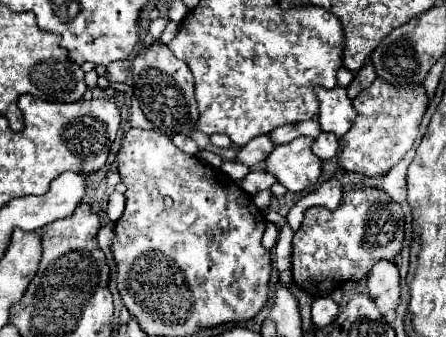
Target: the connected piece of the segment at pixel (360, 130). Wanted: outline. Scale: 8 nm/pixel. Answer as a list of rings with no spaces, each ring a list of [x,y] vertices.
[[[377,77],[369,89],[361,91],[353,99],[357,119],[341,137],[341,151],[337,155],[339,167],[347,173],[357,173],[363,177],[389,173],[389,169],[397,165],[413,147],[427,105],[429,95],[425,93],[423,85],[415,85],[413,89],[397,89],[397,85],[389,85],[389,81]]]

